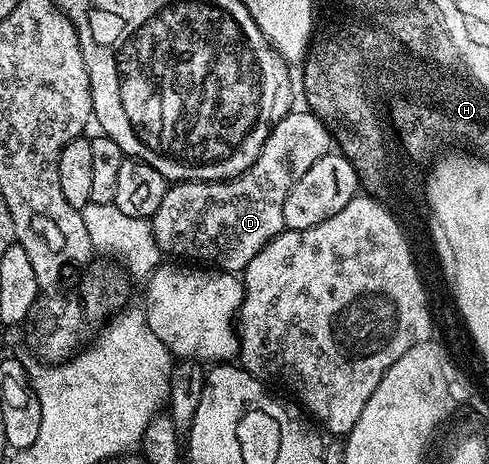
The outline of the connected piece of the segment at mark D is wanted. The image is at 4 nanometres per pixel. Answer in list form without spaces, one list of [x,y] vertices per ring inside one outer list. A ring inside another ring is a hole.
[[[308,110],[301,112],[289,112],[285,117],[278,119],[270,128],[267,138],[263,142],[263,150],[259,150],[259,156],[255,158],[255,162],[246,172],[240,172],[239,175],[231,177],[229,180],[182,180],[180,182],[170,183],[167,194],[163,194],[163,202],[159,205],[159,210],[155,210],[155,214],[151,217],[153,225],[153,237],[157,243],[158,249],[162,253],[168,254],[170,257],[181,258],[177,256],[186,256],[186,261],[200,262],[205,266],[216,266],[222,272],[240,273],[251,262],[251,258],[255,258],[255,254],[259,254],[259,250],[263,250],[263,246],[267,246],[267,242],[274,240],[281,232],[285,231],[285,223],[283,222],[283,202],[287,202],[287,194],[291,191],[291,186],[295,186],[295,182],[299,182],[299,178],[303,178],[303,174],[307,174],[307,170],[311,170],[311,166],[315,166],[315,162],[319,162],[319,158],[323,158],[331,150],[331,139],[328,129],[325,128],[323,122],[319,118],[313,116]]]

